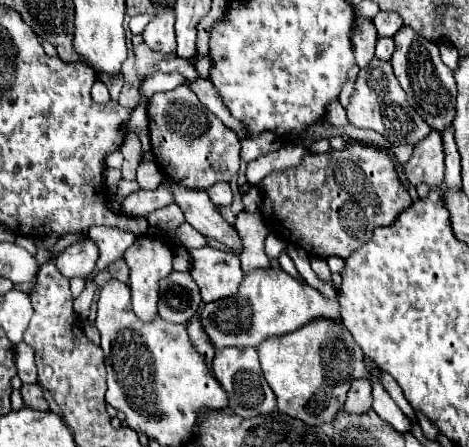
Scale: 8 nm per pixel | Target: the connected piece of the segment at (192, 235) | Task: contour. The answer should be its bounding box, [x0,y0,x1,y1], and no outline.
[176,222,206,248]

